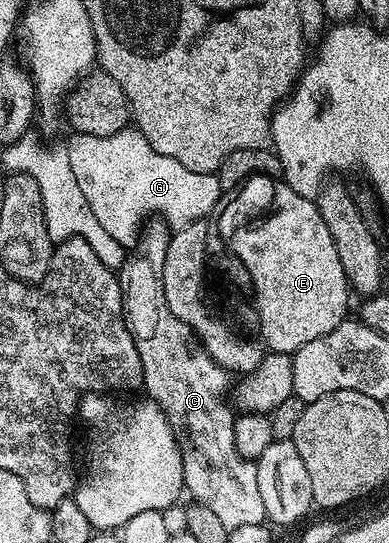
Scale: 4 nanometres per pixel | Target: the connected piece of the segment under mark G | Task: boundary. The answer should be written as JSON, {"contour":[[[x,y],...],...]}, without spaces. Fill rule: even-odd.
{"contour":[[[127,127],[115,136],[75,134],[71,138],[66,150],[77,187],[104,231],[125,249],[138,244],[147,217],[159,217],[169,228],[182,229],[188,223],[205,220],[223,194],[217,174],[190,171],[171,156],[160,155],[136,129]]]}

